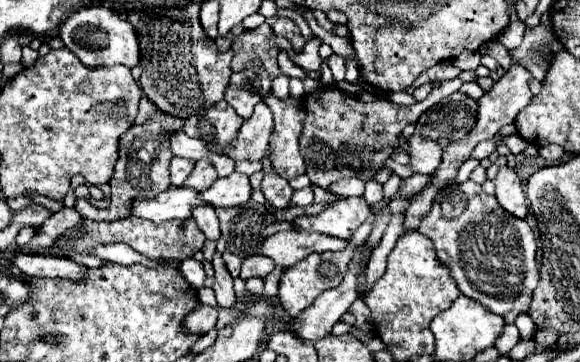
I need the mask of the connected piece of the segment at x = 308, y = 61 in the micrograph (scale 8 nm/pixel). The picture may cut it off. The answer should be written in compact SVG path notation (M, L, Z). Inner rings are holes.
M312 39L312 41L308 41L306 43L306 47L304 47L304 53L300 53L300 55L292 55L292 61L296 63L296 65L300 65L300 67L304 67L304 69L308 69L308 71L316 71L318 75L320 75L320 65L322 65L322 59L318 57L318 45L320 45L322 41L320 39Z

